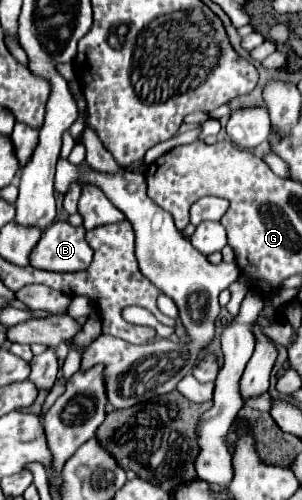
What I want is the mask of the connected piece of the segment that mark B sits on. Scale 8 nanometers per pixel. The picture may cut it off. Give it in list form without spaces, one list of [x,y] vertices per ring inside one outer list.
[[[66,220],[52,222],[30,252],[30,266],[50,272],[86,270],[92,262],[92,248],[84,234],[84,226],[70,226]]]

